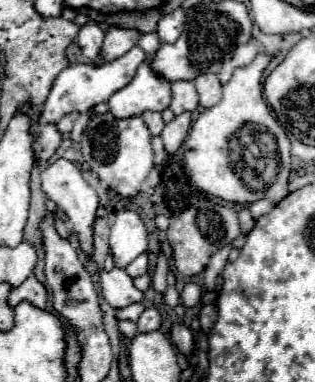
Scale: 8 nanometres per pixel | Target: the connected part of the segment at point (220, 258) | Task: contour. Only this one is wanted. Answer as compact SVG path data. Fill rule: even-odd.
M225 245L219 253L215 253L205 269L205 291L213 291L215 287L215 279L221 275L223 267L225 267L225 261L227 261L227 255L231 251L231 245Z

